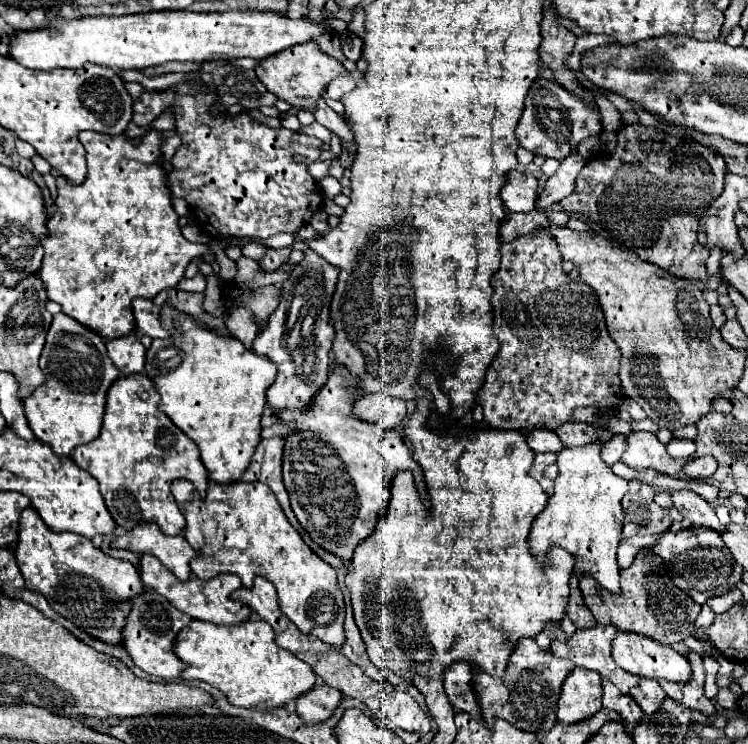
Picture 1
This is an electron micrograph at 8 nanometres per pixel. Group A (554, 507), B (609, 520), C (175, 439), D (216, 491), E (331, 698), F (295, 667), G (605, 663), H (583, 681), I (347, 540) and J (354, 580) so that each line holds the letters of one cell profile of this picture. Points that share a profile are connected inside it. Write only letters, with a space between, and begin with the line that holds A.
A B
C
D
E
F
G
H
I
J

